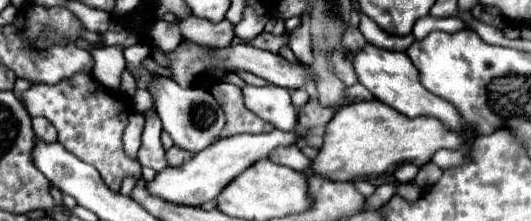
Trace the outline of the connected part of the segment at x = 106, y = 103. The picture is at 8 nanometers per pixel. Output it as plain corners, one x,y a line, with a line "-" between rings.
79,71
71,79
55,85
35,83
21,93
29,115
45,117
59,133
59,143
73,155
89,157
89,163
99,171
111,191
119,191
125,177
141,179
141,165
123,151
123,131
133,113
131,101
121,91
109,91
89,71

